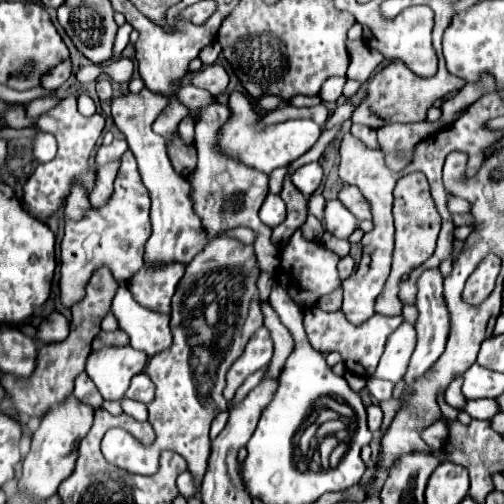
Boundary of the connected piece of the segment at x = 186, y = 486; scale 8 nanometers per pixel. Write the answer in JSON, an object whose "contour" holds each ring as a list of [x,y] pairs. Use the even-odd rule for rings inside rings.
{"contour":[[[182,472],[178,476],[178,490],[184,498],[190,498],[190,494],[194,494],[194,482],[192,482],[192,474],[190,472]]]}

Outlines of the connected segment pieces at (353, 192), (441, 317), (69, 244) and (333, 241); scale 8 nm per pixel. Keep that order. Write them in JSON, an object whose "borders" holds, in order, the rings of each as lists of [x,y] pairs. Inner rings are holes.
{"borders":[[[[342,186],[342,188],[338,190],[338,200],[340,200],[358,220],[372,218],[370,206],[368,206],[368,202],[364,200],[364,196],[360,194],[358,188],[354,188],[354,186]]],[[[438,268],[434,270],[424,270],[418,278],[418,294],[416,294],[416,308],[418,308],[418,320],[416,320],[416,334],[418,334],[418,340],[416,340],[416,348],[412,352],[412,358],[410,358],[410,364],[408,364],[408,372],[404,376],[404,382],[410,384],[414,382],[418,376],[422,376],[426,372],[426,368],[430,368],[430,364],[434,364],[440,354],[444,352],[444,346],[446,346],[446,336],[448,336],[448,310],[446,310],[446,304],[444,304],[444,296],[442,296],[442,280],[444,276],[440,274]]],[[[128,150],[120,158],[120,170],[114,182],[114,194],[110,202],[100,210],[90,210],[84,220],[70,222],[66,220],[64,226],[64,238],[62,238],[62,252],[60,252],[60,292],[62,292],[62,304],[70,308],[74,302],[78,302],[84,296],[84,286],[88,278],[92,276],[94,268],[106,264],[118,284],[126,284],[128,278],[138,272],[142,266],[144,256],[144,244],[150,236],[150,196],[146,192],[146,186],[140,180],[134,154]]],[[[325,232],[320,239],[320,242],[326,246],[329,250],[332,250],[339,257],[344,257],[350,252],[350,243],[346,239],[337,239],[329,232]]]]}

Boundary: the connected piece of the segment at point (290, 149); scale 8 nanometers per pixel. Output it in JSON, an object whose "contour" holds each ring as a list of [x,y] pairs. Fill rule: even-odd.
{"contour":[[[238,92],[230,94],[230,110],[232,110],[232,118],[220,132],[222,134],[220,148],[226,154],[236,156],[244,164],[258,168],[266,174],[270,174],[274,168],[288,166],[292,160],[300,158],[304,152],[308,152],[316,144],[322,132],[322,128],[314,120],[286,120],[282,124],[268,126],[258,134],[252,134],[252,104],[246,104],[246,96]]]}

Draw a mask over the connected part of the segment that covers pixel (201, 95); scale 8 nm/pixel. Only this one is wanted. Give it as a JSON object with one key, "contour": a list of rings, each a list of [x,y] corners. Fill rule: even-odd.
{"contour":[[[186,84],[178,87],[176,97],[184,106],[188,106],[190,110],[206,108],[208,104],[216,102],[216,98],[208,90],[202,90],[202,88],[196,88],[196,86],[186,86]]]}

